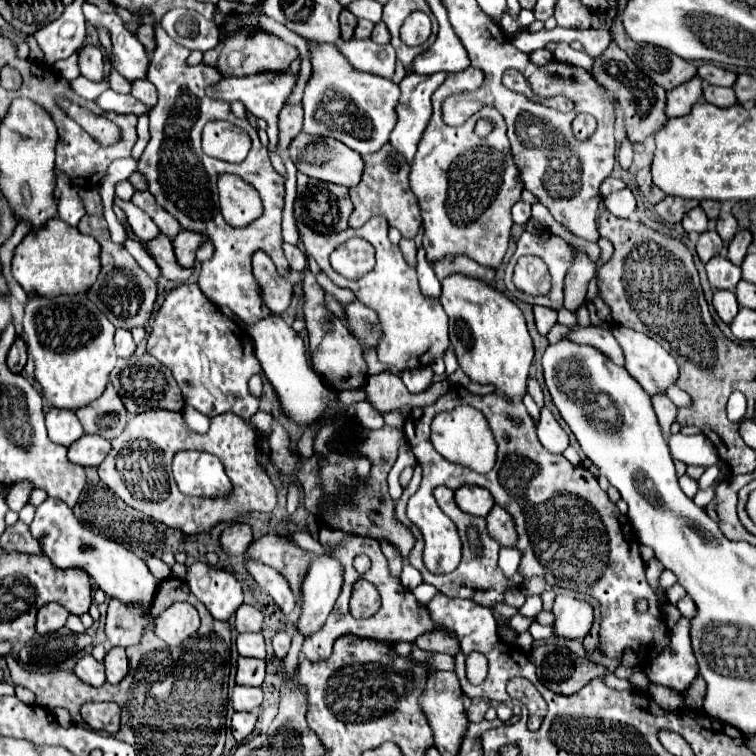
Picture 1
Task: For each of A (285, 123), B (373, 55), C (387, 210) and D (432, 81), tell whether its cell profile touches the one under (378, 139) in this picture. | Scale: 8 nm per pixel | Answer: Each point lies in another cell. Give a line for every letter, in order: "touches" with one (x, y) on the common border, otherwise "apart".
A: touches (302, 116)
B: touches (358, 67)
C: touches (376, 151)
D: touches (396, 112)

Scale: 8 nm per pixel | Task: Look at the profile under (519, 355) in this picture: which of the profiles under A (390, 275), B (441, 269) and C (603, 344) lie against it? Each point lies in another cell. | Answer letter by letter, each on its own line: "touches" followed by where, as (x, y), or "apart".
A: touches (448, 320)
B: touches (469, 277)
C: apart

